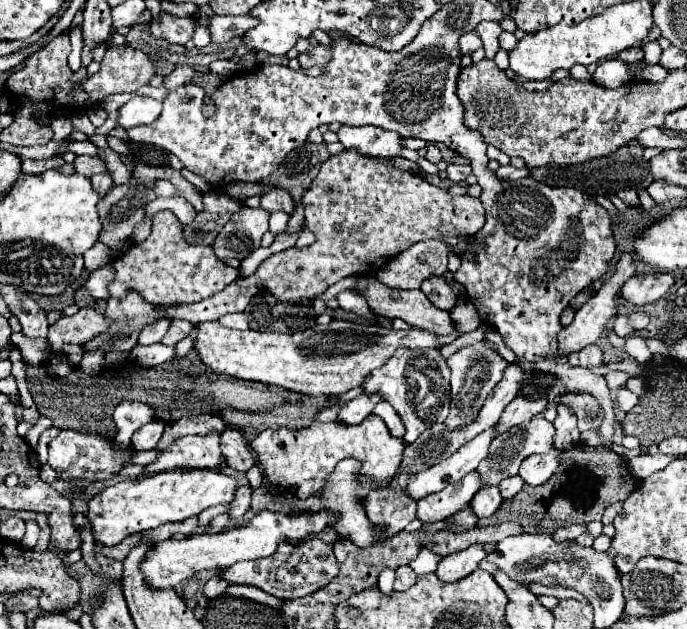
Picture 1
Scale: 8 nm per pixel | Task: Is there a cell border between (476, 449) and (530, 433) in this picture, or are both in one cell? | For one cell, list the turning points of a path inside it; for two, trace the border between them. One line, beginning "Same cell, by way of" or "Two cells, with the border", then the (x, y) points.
Two cells, with the border (477, 470), (478, 465), (484, 459), (486, 459), (486, 457), (488, 457), (490, 445), (492, 444), (492, 441), (497, 437), (497, 434), (499, 434)

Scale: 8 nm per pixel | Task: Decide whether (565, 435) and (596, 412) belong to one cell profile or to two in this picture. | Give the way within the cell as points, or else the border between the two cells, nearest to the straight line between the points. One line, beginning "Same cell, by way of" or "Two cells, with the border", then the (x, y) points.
Two cells, with the border (558, 401), (565, 403), (567, 406), (570, 406), (574, 410), (574, 413), (577, 415), (578, 418), (577, 426), (581, 432)

